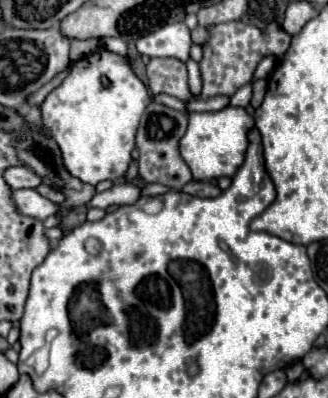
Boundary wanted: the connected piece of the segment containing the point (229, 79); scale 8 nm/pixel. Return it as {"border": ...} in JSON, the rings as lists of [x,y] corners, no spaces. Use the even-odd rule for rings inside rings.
{"border":[[[227,22],[211,28],[211,38],[203,48],[203,60],[199,64],[201,68],[201,80],[203,80],[203,92],[201,100],[213,98],[213,96],[233,96],[241,86],[251,82],[253,72],[263,56],[271,54],[275,58],[281,58],[289,50],[291,36],[283,32],[279,22],[271,22],[265,30],[265,34],[251,24],[245,22]]]}

